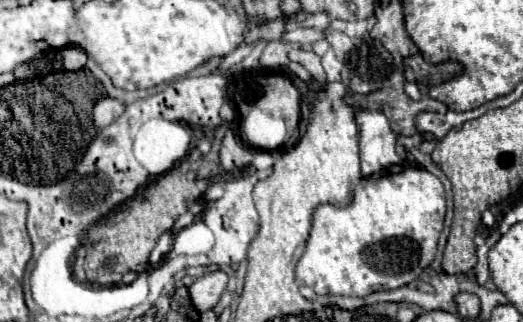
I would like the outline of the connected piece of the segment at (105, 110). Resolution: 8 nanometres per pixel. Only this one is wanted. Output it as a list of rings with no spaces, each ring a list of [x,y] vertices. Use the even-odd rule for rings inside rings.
[[[110,97],[98,101],[94,105],[94,123],[96,123],[96,127],[98,129],[108,127],[114,119],[118,119],[124,113],[124,109],[126,109],[124,103],[120,103],[116,99],[110,99]]]

